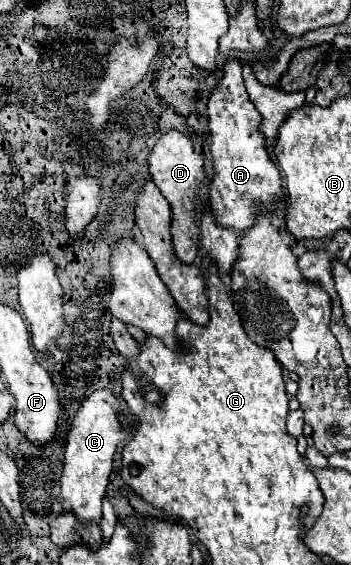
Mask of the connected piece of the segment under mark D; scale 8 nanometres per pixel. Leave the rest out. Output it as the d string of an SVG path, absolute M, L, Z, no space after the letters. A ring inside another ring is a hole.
M169 130L159 138L159 142L153 146L153 150L147 156L147 166L151 172L153 182L159 186L167 202L171 204L171 240L175 248L175 256L185 262L185 264L195 264L197 252L199 252L199 226L195 222L195 196L197 188L205 180L203 172L203 158L193 150L191 140L179 132L179 130Z

